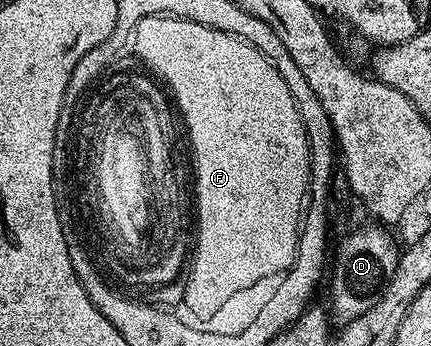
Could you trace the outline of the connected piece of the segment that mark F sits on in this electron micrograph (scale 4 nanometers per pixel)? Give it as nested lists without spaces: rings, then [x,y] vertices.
[[[146,16],[141,18],[141,22],[137,22],[135,27],[134,48],[136,54],[152,68],[150,71],[164,85],[167,83],[171,87],[171,92],[175,95],[176,102],[179,103],[179,112],[183,115],[184,122],[187,123],[187,132],[191,135],[191,148],[195,151],[195,200],[199,203],[199,241],[195,244],[195,261],[191,264],[191,273],[185,277],[185,283],[191,287],[191,290],[195,290],[195,296],[181,296],[182,303],[189,316],[198,321],[205,318],[207,314],[215,314],[215,316],[223,316],[223,320],[227,320],[229,324],[244,325],[247,315],[251,311],[251,305],[257,305],[257,296],[253,297],[249,303],[244,299],[245,290],[251,290],[255,286],[273,286],[272,281],[289,271],[295,261],[295,251],[299,245],[301,217],[304,215],[305,201],[308,199],[311,187],[311,147],[307,141],[307,131],[303,125],[299,108],[295,105],[293,94],[289,94],[289,86],[285,86],[285,78],[281,78],[281,74],[277,74],[271,61],[262,52],[258,52],[254,44],[247,44],[241,38],[230,36],[222,28],[201,26],[197,22],[179,20],[176,16]]]

